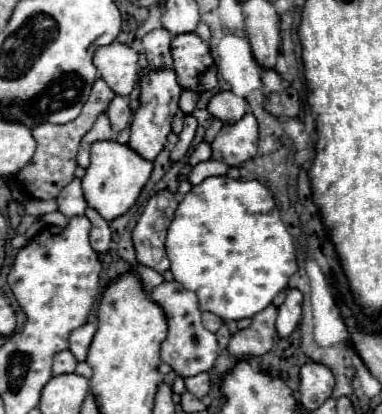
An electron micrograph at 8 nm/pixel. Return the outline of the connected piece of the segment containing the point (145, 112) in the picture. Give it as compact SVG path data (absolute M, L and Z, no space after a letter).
M172 68L166 70L156 70L156 72L148 72L146 76L140 78L142 84L142 94L140 94L140 108L136 110L136 114L132 116L132 134L130 134L130 142L128 146L140 154L146 160L154 160L166 144L166 136L170 134L170 122L174 118L174 114L178 112L178 98L182 94L182 88L176 82L176 74L172 72Z

